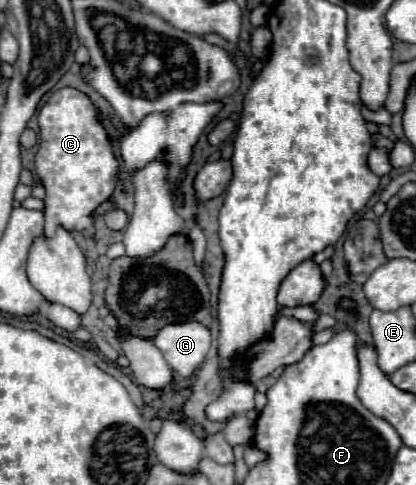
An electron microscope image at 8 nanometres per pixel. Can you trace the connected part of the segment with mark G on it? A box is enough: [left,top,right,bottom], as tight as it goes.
[153,322,211,376]

